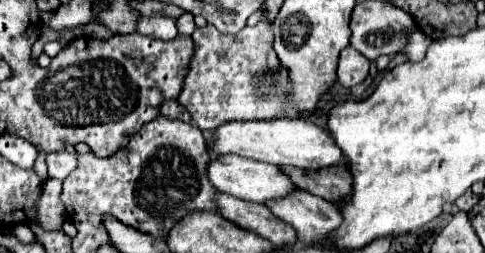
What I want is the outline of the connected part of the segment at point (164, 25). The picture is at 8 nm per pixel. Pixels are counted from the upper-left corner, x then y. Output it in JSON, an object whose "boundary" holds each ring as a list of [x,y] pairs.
{"boundary":[[[156,16],[156,18],[140,18],[136,24],[136,34],[152,36],[158,40],[172,40],[178,36],[176,30],[176,20],[166,18],[166,16]]]}

